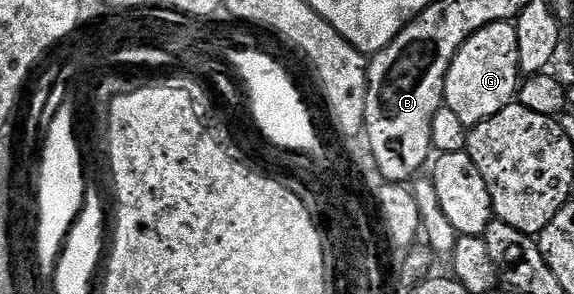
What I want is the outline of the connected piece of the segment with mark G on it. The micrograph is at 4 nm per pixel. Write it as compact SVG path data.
M498 21L492 25L486 25L481 31L477 31L457 51L453 63L447 72L445 79L445 91L443 92L443 103L446 109L454 111L461 118L461 123L469 127L480 125L485 119L497 115L505 106L516 100L519 92L520 82L515 77L520 76L519 60L517 59L517 35L515 26L509 21Z

